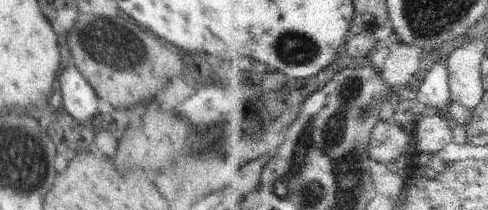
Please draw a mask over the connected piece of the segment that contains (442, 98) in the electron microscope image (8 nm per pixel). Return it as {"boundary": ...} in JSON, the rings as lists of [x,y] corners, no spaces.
{"boundary":[[[440,59],[435,62],[425,77],[419,92],[416,93],[419,104],[437,107],[455,129],[457,126],[452,116],[452,90],[449,87],[449,59]]]}

